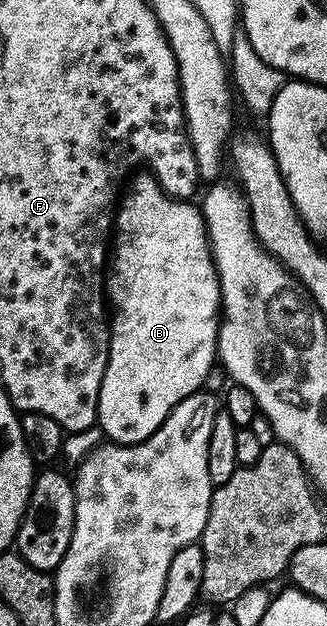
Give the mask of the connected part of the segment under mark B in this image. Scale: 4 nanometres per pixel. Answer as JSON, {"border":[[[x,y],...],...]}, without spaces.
{"border":[[[150,173],[144,175],[136,174],[121,206],[117,211],[118,234],[113,239],[113,270],[109,275],[109,303],[113,308],[113,322],[111,323],[111,356],[105,373],[105,381],[101,385],[101,397],[99,398],[99,422],[104,436],[112,444],[120,447],[132,447],[143,443],[191,395],[200,394],[204,390],[203,382],[211,375],[211,370],[217,367],[217,356],[219,354],[219,324],[221,322],[221,302],[223,294],[219,289],[219,272],[215,269],[215,259],[211,254],[211,243],[207,238],[207,223],[203,219],[202,210],[194,202],[180,201],[171,198],[163,191],[159,180]]]}

